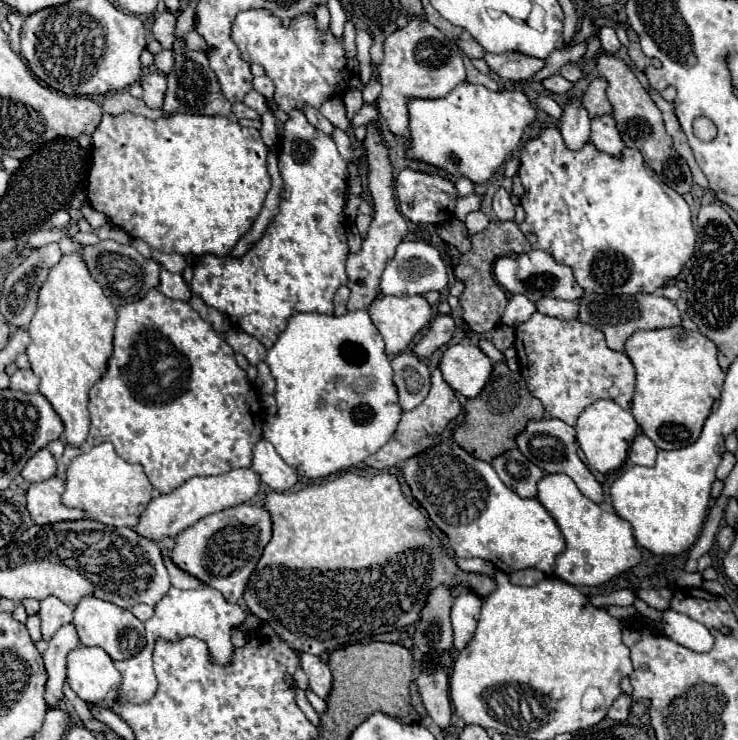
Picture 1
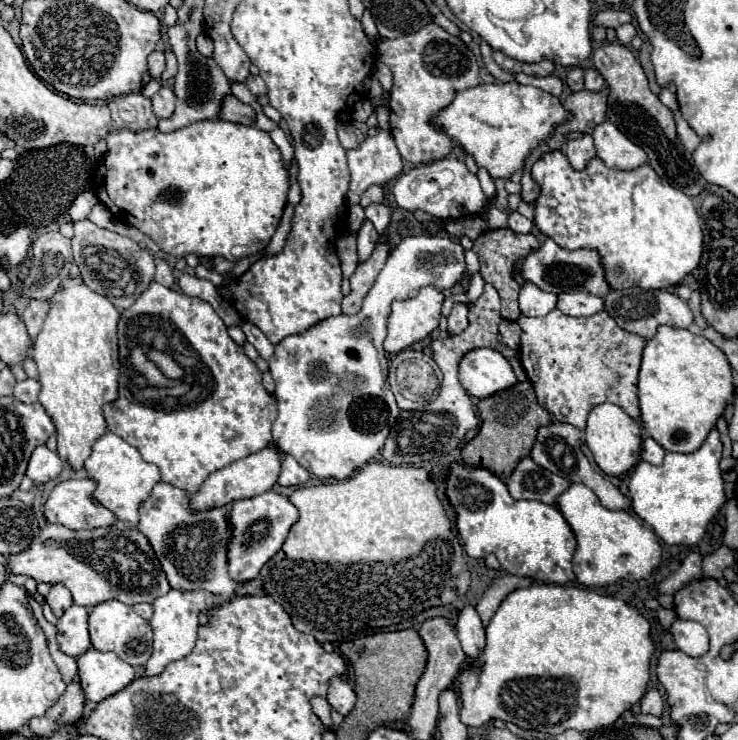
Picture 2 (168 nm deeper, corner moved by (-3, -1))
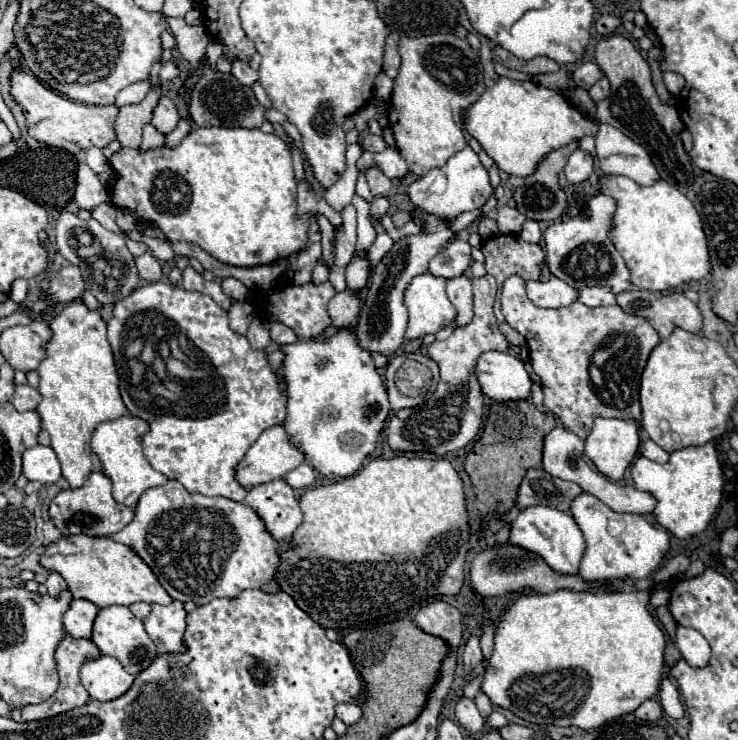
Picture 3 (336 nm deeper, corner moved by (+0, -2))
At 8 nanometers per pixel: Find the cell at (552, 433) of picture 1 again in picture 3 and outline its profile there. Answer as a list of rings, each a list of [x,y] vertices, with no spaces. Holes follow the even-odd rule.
[[[563,426],[553,428],[545,436],[545,442],[543,442],[543,470],[549,472],[551,476],[561,478],[561,480],[569,480],[569,482],[579,484],[585,492],[597,496],[603,504],[607,504],[615,512],[635,512],[635,514],[651,514],[653,512],[655,498],[651,494],[639,492],[633,486],[617,486],[609,478],[601,476],[601,472],[591,468],[587,462],[583,462],[583,440]]]

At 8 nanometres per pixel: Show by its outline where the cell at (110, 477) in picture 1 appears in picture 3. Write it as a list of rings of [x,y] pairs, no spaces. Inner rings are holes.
[[[121,416],[113,422],[103,422],[95,428],[91,438],[91,452],[99,456],[103,464],[103,474],[113,482],[113,498],[119,504],[135,506],[139,496],[153,486],[161,486],[167,482],[165,474],[153,470],[141,452],[141,434],[145,434],[147,426],[139,418]]]

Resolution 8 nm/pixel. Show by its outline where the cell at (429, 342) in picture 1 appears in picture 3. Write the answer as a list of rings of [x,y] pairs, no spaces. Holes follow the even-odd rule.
[[[467,276],[453,278],[447,282],[447,298],[457,310],[455,326],[463,328],[473,318],[473,292],[471,292],[471,280]]]

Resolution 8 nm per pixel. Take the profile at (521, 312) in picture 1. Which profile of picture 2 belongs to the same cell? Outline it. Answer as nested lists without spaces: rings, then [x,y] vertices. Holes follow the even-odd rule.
[[[532,283],[522,285],[520,299],[518,299],[520,311],[530,317],[550,313],[556,307],[556,301],[558,301],[556,293],[544,293],[542,289],[536,289],[536,285],[532,285]]]

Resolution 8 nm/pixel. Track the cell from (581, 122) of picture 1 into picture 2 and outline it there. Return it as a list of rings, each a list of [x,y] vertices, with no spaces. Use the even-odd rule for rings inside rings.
[[[584,135],[584,137],[580,137],[580,139],[568,141],[566,147],[564,147],[564,155],[566,155],[566,159],[570,161],[570,165],[572,165],[576,171],[584,169],[584,167],[588,165],[588,161],[596,157],[596,149],[594,149],[592,137],[590,137],[590,135]]]

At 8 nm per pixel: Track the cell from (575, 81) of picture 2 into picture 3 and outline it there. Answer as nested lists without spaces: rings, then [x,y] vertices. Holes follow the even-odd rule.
[[[583,62],[583,64],[577,66],[575,72],[573,72],[573,82],[575,82],[575,86],[585,88],[585,90],[587,90],[589,86],[593,86],[593,82],[597,82],[599,78],[603,78],[603,72],[601,72],[599,66],[593,64],[593,62]]]

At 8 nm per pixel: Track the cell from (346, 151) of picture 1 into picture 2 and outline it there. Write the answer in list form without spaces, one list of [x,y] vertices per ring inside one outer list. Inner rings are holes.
[[[377,128],[376,137],[367,137],[358,149],[346,151],[350,167],[350,191],[346,195],[348,205],[358,205],[360,195],[376,183],[388,183],[404,169],[396,143],[390,131]]]

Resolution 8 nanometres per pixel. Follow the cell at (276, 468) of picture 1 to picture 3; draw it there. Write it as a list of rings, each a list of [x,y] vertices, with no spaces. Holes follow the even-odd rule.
[[[299,464],[297,468],[293,468],[291,472],[287,472],[283,476],[283,480],[291,486],[291,488],[309,488],[315,482],[315,470],[311,474],[311,466],[309,464]]]

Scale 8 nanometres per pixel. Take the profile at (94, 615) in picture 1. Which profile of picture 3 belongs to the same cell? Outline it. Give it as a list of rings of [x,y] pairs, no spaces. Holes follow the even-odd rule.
[[[127,606],[101,608],[95,618],[95,624],[93,624],[91,640],[101,650],[101,654],[117,658],[123,664],[123,668],[133,676],[137,676],[141,670],[145,670],[157,658],[157,648],[149,640],[147,632],[143,628],[143,622],[137,616],[133,616],[133,612]]]

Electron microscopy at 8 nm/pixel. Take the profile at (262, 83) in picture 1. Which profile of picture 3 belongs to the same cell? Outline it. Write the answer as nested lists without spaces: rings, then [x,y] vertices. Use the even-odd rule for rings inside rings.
[[[233,62],[233,70],[231,70],[231,74],[233,74],[243,86],[249,86],[249,88],[259,80],[257,72],[251,70],[247,62]]]

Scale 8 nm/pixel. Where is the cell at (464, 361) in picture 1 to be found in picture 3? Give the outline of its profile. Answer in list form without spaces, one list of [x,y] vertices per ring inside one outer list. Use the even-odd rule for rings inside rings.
[[[485,352],[475,366],[481,392],[491,400],[521,400],[529,398],[531,378],[523,362],[507,352]]]

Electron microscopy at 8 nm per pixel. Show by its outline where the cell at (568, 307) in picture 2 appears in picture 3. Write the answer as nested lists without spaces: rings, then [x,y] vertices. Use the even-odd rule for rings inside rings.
[[[583,288],[577,296],[577,302],[585,304],[585,306],[613,306],[615,304],[615,294],[611,290],[605,288]]]

